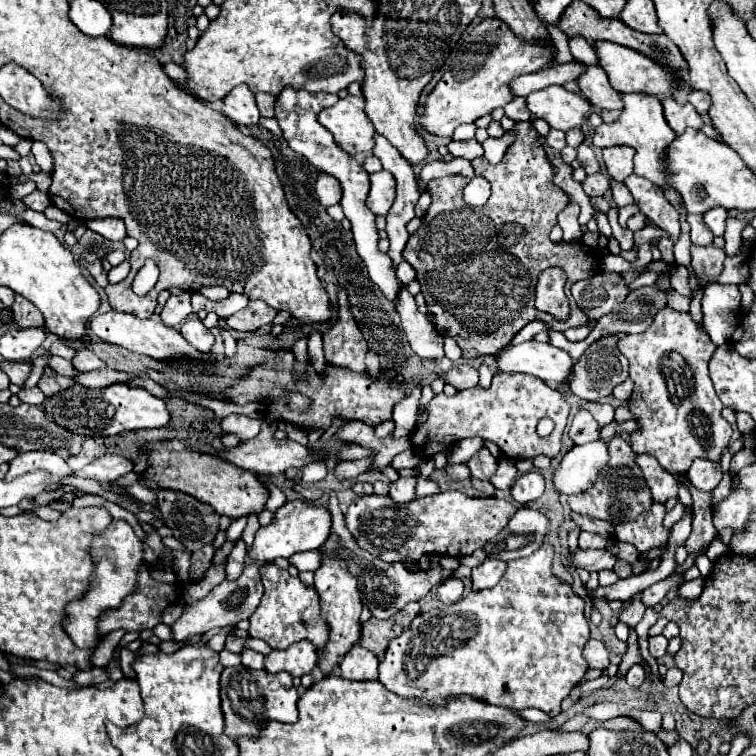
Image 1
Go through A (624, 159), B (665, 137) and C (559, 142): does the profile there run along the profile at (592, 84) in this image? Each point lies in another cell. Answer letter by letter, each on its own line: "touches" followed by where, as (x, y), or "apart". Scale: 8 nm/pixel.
A: apart
B: touches (620, 100)
C: apart

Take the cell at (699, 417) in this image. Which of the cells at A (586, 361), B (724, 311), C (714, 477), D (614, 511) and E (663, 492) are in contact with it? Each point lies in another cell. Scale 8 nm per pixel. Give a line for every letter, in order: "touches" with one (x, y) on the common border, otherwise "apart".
A: touches (623, 356)
B: touches (708, 336)
C: touches (701, 458)
D: touches (631, 447)
E: touches (658, 461)

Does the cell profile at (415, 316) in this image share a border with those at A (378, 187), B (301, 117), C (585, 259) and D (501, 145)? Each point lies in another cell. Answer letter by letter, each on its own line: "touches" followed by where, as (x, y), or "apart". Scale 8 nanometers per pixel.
A: apart
B: touches (398, 296)
C: touches (435, 326)
D: apart

